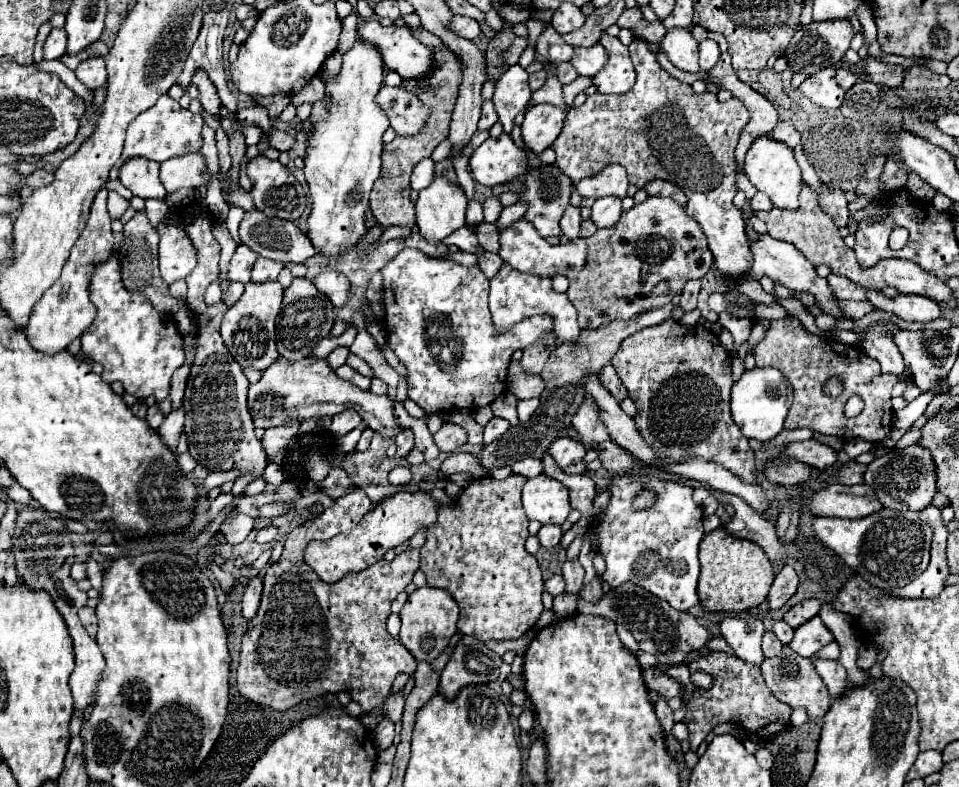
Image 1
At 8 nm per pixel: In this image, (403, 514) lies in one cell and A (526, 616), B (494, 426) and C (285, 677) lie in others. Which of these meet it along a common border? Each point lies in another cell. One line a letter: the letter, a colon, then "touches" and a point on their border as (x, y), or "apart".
A: touches (437, 517)
B: apart
C: touches (328, 540)

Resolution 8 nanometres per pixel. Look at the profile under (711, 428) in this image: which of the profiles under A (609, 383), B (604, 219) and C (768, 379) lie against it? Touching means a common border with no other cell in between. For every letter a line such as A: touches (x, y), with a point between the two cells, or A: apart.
A: touches (620, 379)
B: apart
C: touches (732, 417)

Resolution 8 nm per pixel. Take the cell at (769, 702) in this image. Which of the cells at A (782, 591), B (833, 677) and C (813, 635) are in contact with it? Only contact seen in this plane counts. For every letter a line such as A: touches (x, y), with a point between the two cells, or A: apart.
A: apart
B: apart
C: apart

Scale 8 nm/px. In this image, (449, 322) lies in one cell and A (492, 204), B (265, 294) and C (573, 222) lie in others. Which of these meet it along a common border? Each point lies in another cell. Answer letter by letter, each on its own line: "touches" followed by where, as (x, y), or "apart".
A: apart
B: apart
C: apart

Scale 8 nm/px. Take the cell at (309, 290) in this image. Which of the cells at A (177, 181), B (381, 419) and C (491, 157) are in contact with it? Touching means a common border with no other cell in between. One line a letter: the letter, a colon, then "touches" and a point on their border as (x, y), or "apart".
A: apart
B: touches (294, 361)
C: apart

